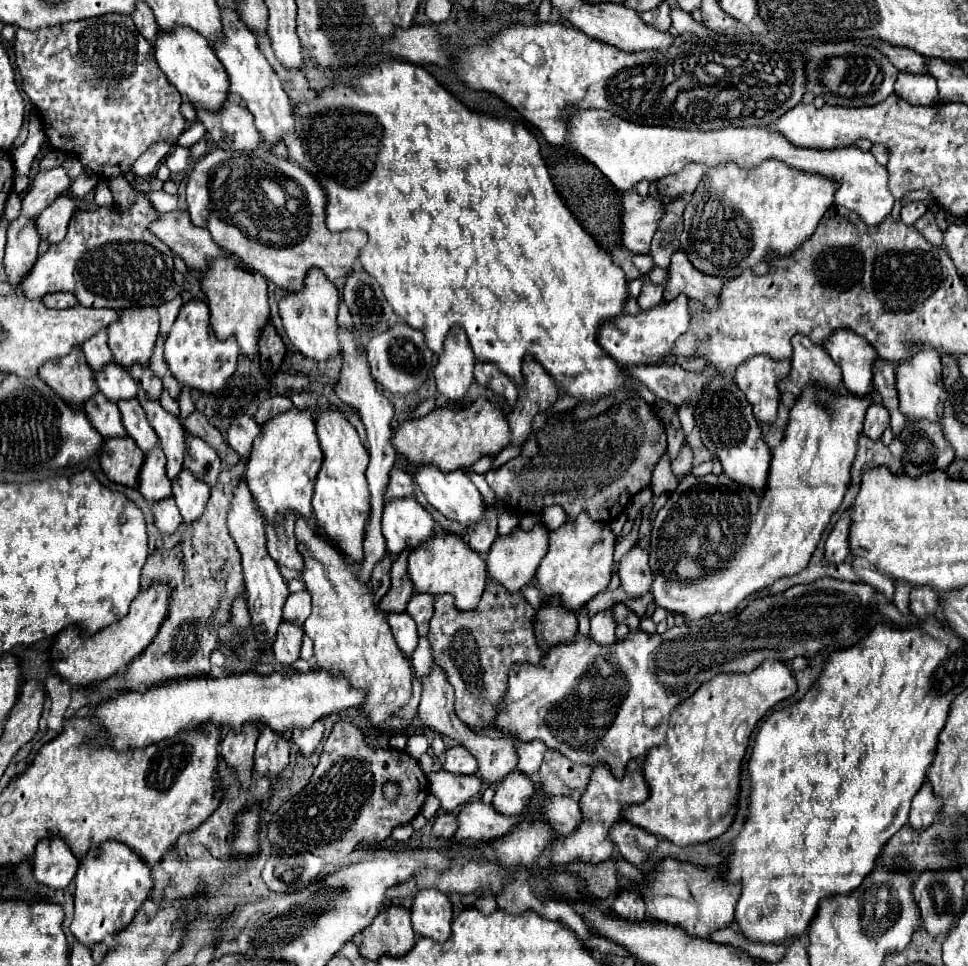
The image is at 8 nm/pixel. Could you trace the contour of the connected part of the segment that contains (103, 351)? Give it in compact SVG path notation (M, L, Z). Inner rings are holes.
M104 328L104 330L96 332L94 336L90 336L82 344L84 356L86 356L92 370L100 370L100 368L104 368L104 364L108 364L112 360L112 352L110 352L110 348L106 344L106 336L108 336L108 332Z

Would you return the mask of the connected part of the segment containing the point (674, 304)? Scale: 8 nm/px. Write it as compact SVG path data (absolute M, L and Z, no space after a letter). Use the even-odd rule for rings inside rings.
M678 296L676 300L662 302L648 312L638 312L636 316L622 314L606 320L598 330L598 344L608 356L612 356L620 364L656 364L670 354L678 336L688 330L688 322L688 298Z

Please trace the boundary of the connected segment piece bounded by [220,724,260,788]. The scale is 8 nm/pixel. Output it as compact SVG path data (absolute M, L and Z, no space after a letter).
M244 724L240 732L230 732L222 740L222 758L236 770L236 776L244 788L250 784L250 774L254 766L254 746L260 734L258 724Z

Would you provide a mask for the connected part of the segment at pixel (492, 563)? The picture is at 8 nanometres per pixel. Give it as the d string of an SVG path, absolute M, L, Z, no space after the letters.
M542 520L532 530L524 530L524 528L516 526L512 530L512 534L500 536L492 544L492 548L488 552L488 560L486 560L490 578L498 580L508 592L518 592L522 586L526 586L536 576L536 568L540 566L540 558L544 558L548 552L548 534L550 534L550 530L548 530L546 522Z

